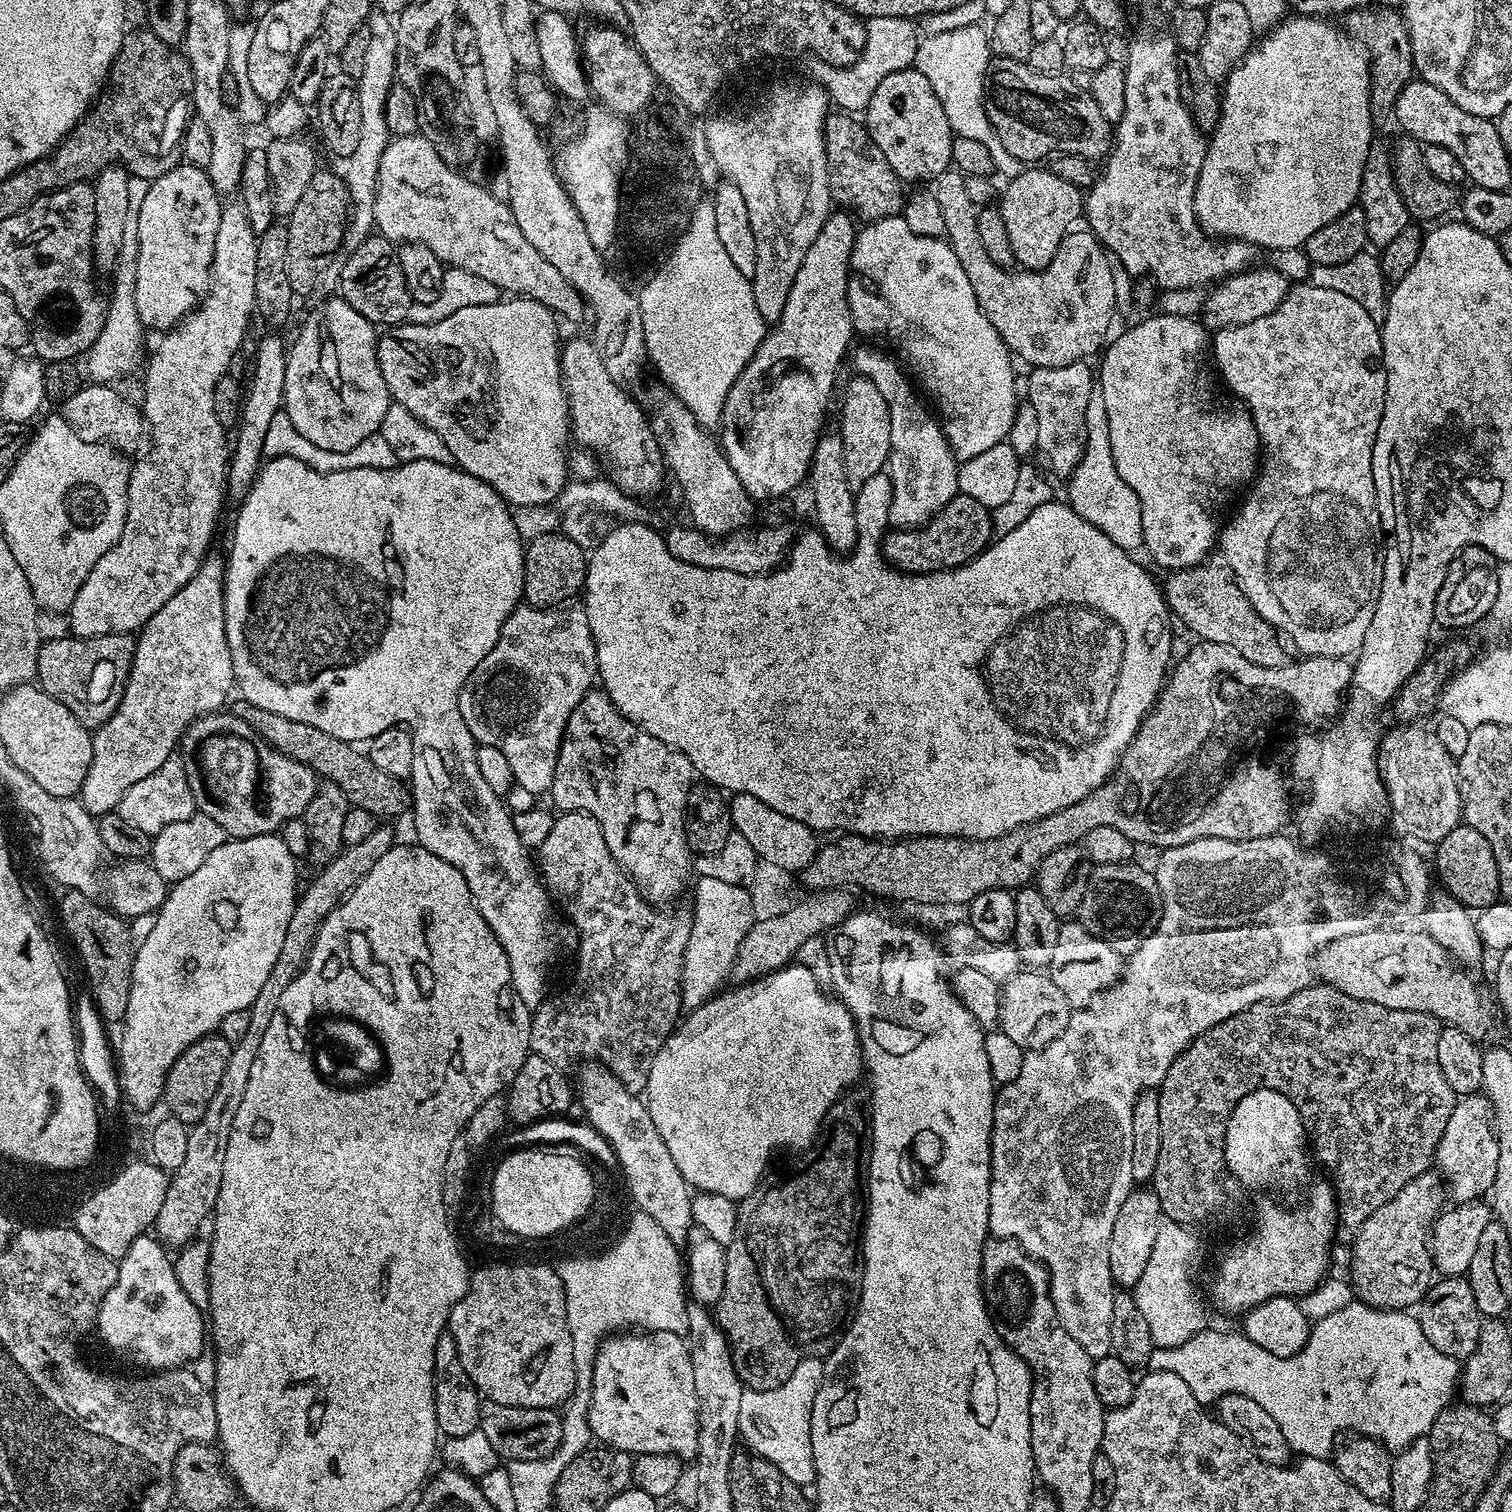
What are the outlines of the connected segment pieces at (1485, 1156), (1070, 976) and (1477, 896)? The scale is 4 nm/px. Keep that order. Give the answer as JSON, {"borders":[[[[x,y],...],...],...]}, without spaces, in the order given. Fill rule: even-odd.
{"borders":[[[[1477,1094],[1457,1099],[1450,1122],[1446,1122],[1446,1130],[1442,1130],[1434,1164],[1446,1185],[1447,1195],[1451,1199],[1453,1196],[1456,1204],[1481,1199],[1491,1189],[1498,1174],[1498,1142],[1492,1129],[1492,1108],[1487,1096]]],[[[1072,918],[1061,923],[1058,930],[1058,942],[1054,949],[1054,958],[1050,958],[1046,975],[1052,979],[1054,986],[1066,994],[1066,1002],[1073,1008],[1086,1008],[1100,993],[1115,984],[1124,973],[1125,957],[1115,943],[1095,936],[1079,919]]],[[[1463,822],[1459,823],[1456,828],[1450,831],[1450,834],[1435,845],[1434,850],[1436,850],[1435,879],[1436,876],[1440,879],[1439,887],[1447,892],[1449,896],[1454,897],[1459,904],[1463,904],[1469,910],[1488,907],[1488,909],[1491,909],[1501,899],[1498,862],[1494,862],[1494,850],[1490,850],[1490,842],[1486,842],[1486,838],[1482,838],[1482,834],[1478,834],[1478,830],[1474,830],[1474,826]]]]}

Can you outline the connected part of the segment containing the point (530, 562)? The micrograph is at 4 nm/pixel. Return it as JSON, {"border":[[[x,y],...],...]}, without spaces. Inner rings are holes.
{"border":[[[559,531],[548,532],[527,541],[524,549],[524,595],[531,607],[559,609],[567,605],[571,596],[581,595],[588,573],[588,556],[570,538]]]}

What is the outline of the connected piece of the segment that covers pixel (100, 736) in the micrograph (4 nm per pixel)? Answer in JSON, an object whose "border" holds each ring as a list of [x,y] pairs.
{"border":[[[205,555],[204,561],[200,563],[200,568],[194,574],[194,578],[190,578],[190,582],[186,582],[186,586],[182,586],[182,590],[178,590],[178,594],[174,594],[174,598],[170,598],[170,602],[166,602],[166,606],[162,606],[162,610],[155,612],[151,618],[139,629],[136,636],[136,650],[132,659],[132,669],[128,675],[128,682],[124,687],[122,702],[118,706],[118,710],[114,710],[114,714],[101,728],[95,729],[92,737],[92,761],[90,762],[90,770],[86,770],[86,778],[80,787],[79,801],[83,804],[84,809],[94,817],[105,816],[107,812],[114,812],[118,805],[122,802],[122,796],[130,790],[130,786],[134,786],[136,782],[142,782],[142,778],[149,777],[154,774],[154,770],[158,770],[158,766],[162,766],[162,762],[173,759],[172,752],[183,741],[184,731],[188,729],[193,722],[201,716],[207,716],[213,712],[219,712],[225,707],[224,704],[228,700],[228,695],[234,692],[236,679],[234,678],[234,662],[230,658],[230,646],[226,642],[226,618],[224,617],[224,580],[226,573],[226,560],[222,556]]]}

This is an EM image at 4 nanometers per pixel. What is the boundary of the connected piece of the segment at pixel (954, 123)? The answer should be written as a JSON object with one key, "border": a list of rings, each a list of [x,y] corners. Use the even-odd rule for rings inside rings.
{"border":[[[974,24],[934,37],[923,37],[916,46],[914,67],[926,74],[926,82],[934,86],[934,94],[938,102],[942,102],[942,110],[946,111],[953,135],[973,139],[986,146],[993,161],[993,169],[1000,172],[1003,179],[1009,180],[1022,172],[1024,166],[1002,146],[986,114],[984,89],[990,67],[990,36],[982,29],[980,24]]]}

